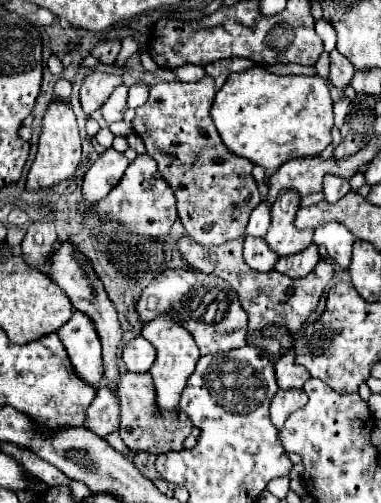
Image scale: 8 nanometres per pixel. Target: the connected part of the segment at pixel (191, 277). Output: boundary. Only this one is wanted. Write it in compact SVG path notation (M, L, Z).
M171 268L161 272L139 296L135 306L141 326L151 322L161 314L171 314L173 320L179 320L187 332L195 338L201 354L229 352L233 348L245 346L247 336L247 314L239 304L235 290L217 276L203 274L191 268Z

